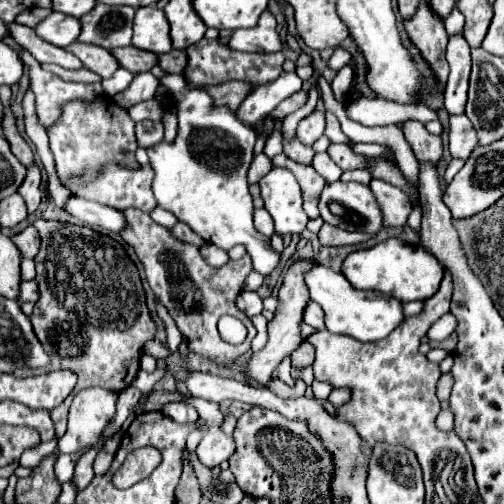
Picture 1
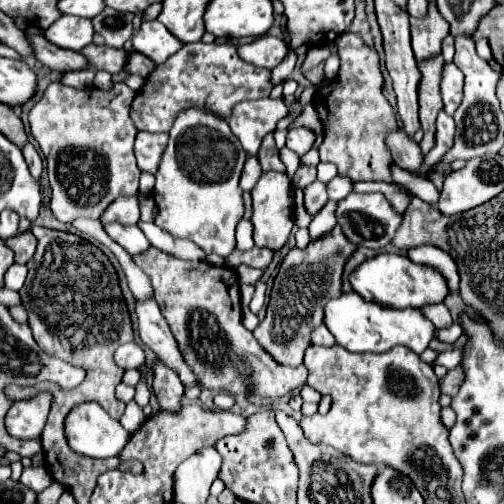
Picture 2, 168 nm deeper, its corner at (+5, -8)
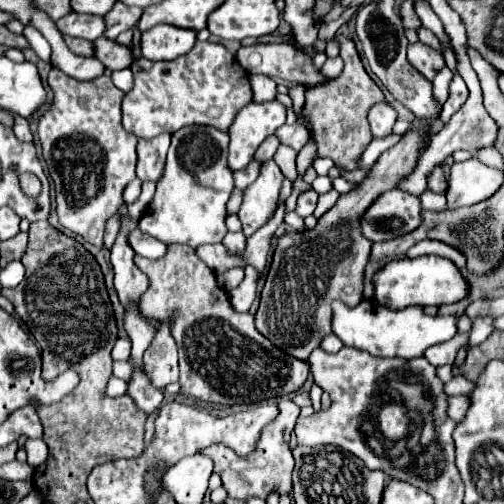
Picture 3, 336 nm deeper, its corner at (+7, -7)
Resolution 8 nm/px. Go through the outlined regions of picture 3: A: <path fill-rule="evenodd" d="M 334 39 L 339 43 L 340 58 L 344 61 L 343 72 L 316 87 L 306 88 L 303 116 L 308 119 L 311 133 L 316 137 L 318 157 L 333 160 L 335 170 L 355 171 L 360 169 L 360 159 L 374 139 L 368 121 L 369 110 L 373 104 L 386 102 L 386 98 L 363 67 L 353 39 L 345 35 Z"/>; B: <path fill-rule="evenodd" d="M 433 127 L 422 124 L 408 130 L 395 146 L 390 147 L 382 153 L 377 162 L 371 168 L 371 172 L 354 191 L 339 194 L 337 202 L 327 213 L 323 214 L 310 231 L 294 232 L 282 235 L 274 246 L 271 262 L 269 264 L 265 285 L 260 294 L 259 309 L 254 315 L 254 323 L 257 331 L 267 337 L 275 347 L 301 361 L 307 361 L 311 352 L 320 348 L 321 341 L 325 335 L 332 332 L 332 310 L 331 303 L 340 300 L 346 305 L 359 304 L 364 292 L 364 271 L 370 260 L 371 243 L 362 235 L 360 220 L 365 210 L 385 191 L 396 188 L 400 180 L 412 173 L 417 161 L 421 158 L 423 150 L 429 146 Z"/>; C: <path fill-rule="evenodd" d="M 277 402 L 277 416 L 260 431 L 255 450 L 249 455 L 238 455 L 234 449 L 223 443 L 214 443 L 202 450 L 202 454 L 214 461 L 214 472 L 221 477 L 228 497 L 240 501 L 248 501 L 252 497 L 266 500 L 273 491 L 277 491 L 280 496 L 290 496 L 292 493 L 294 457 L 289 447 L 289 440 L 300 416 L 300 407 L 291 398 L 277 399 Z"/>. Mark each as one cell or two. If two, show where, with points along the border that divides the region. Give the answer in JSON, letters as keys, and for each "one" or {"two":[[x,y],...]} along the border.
{"A":"one","B":"one","C":"one"}

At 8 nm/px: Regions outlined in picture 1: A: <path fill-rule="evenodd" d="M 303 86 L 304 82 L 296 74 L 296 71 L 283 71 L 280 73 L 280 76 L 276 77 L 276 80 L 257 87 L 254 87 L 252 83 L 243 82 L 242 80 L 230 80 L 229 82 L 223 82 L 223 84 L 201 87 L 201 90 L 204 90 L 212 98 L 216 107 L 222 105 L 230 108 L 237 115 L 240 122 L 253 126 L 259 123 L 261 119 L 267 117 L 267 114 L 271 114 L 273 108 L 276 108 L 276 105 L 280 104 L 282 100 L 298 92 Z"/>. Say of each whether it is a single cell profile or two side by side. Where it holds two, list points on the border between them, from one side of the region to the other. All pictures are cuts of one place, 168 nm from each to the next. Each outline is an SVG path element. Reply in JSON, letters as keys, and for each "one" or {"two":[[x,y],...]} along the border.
{"A":{"two":[[254,87],[239,104],[236,113]]}}

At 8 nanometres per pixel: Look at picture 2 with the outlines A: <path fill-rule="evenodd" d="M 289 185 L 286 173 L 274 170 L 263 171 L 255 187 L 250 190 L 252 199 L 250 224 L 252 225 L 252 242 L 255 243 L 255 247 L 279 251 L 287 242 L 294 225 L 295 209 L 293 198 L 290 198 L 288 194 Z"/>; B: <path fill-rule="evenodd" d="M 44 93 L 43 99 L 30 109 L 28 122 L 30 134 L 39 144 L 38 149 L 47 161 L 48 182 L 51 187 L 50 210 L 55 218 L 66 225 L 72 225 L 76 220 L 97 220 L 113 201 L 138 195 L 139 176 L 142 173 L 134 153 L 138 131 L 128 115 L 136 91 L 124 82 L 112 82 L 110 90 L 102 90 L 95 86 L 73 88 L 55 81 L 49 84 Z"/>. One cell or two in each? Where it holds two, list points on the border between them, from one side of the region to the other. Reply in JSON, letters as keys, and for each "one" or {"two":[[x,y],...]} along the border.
{"A":"one","B":"one"}

